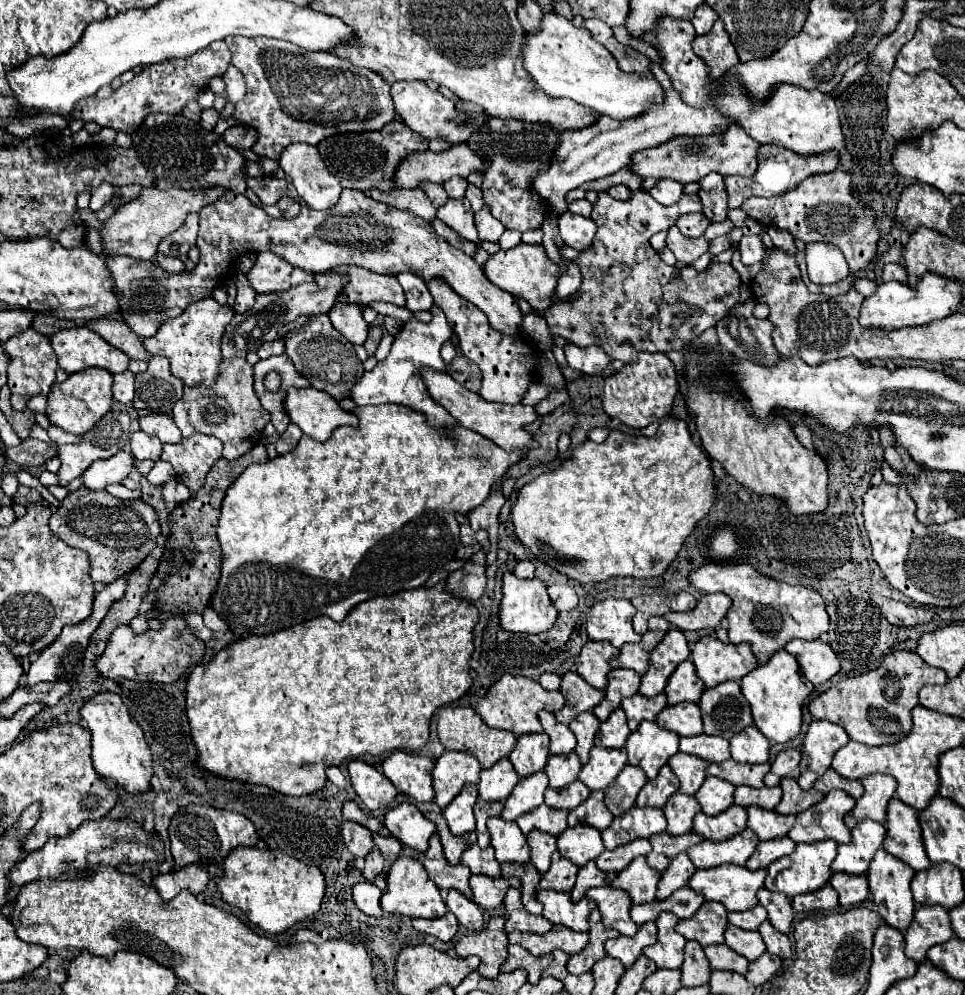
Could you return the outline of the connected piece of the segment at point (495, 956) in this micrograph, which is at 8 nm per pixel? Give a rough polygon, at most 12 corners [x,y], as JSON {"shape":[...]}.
{"shape":[[492,917],[454,947],[460,957],[478,955],[478,973],[494,979],[508,957],[506,917]]}

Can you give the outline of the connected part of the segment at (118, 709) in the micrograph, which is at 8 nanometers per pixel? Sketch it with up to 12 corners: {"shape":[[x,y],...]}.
{"shape":[[114,693],[82,707],[100,777],[150,791],[152,751]]}

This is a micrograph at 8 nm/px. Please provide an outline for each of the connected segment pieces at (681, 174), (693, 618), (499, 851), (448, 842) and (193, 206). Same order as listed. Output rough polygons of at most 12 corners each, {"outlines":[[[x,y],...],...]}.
{"outlines":[[[740,125],[630,155],[642,179],[682,185],[752,177],[758,147]],[[702,595],[688,613],[666,613],[680,631],[714,629],[732,605],[728,595]],[[488,819],[500,863],[530,861],[526,835],[516,821]],[[424,813],[436,823],[450,865],[460,863],[464,837],[452,835],[440,813]],[[142,189],[102,223],[102,255],[154,259],[226,189]]]}

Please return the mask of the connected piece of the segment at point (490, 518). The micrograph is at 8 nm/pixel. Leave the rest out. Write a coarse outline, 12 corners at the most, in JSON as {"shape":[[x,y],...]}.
{"shape":[[492,491],[488,501],[470,511],[474,531],[488,531],[488,565],[496,561],[498,515],[504,495]]}

